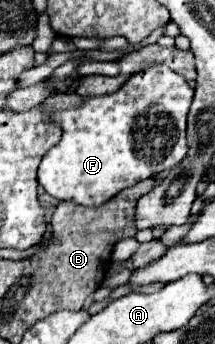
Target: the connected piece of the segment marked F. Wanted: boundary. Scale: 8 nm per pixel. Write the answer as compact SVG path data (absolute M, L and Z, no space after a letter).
M150 64L128 76L128 80L114 94L86 96L80 106L54 112L52 120L62 128L62 140L42 158L38 168L38 184L58 200L70 200L80 206L96 208L124 188L174 168L188 152L186 114L192 104L192 96L192 86L180 74L166 68L166 64Z

